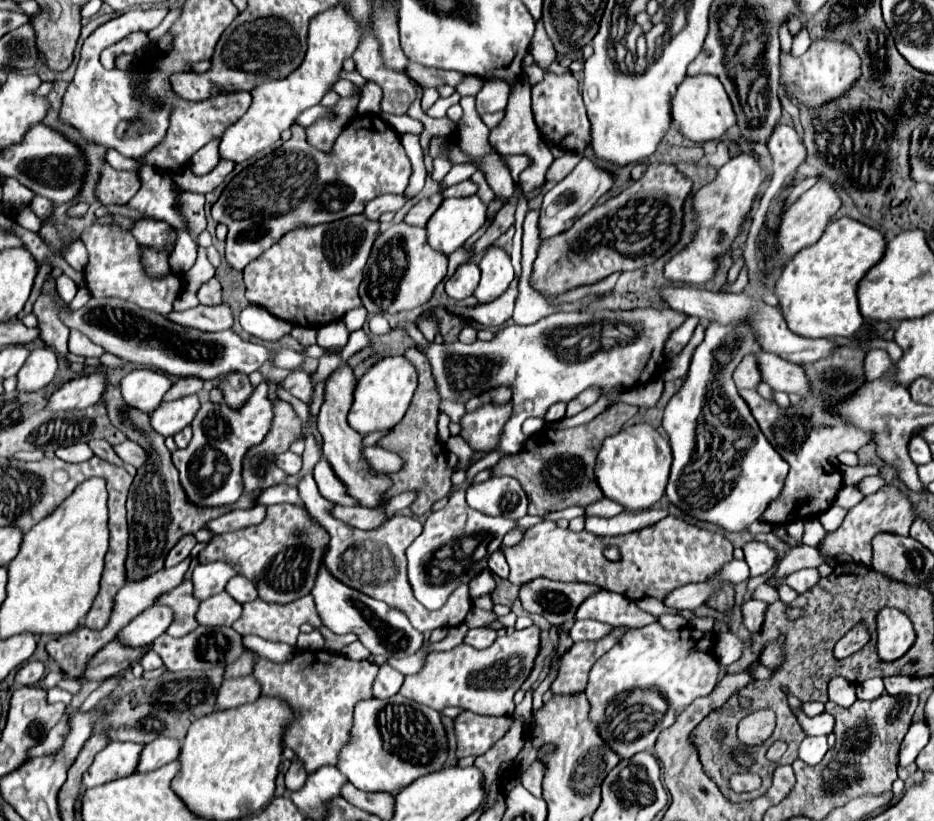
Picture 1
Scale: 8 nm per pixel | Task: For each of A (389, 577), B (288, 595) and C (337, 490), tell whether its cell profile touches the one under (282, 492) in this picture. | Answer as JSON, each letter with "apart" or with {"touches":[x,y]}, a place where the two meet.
{"A":{"touches":[299,496]},"B":{"touches":[285,502]},"C":"apart"}

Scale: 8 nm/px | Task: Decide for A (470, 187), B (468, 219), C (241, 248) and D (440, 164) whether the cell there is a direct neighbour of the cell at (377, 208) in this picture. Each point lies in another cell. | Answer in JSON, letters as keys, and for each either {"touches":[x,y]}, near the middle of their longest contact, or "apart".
{"A":"apart","B":"apart","C":{"touches":[380,195]},"D":"apart"}

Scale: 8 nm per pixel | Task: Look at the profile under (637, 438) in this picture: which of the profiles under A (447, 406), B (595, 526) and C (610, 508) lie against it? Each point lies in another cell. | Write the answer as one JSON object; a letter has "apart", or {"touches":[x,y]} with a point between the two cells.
{"A":"apart","B":{"touches":[639,510]},"C":{"touches":[616,501]}}

